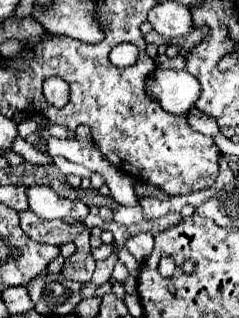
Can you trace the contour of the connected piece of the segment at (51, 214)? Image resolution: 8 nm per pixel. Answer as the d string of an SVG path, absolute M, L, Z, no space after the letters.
M31 186L27 188L29 208L43 220L63 220L75 218L85 220L89 216L89 208L81 200L67 200L55 194L55 190L47 186Z

